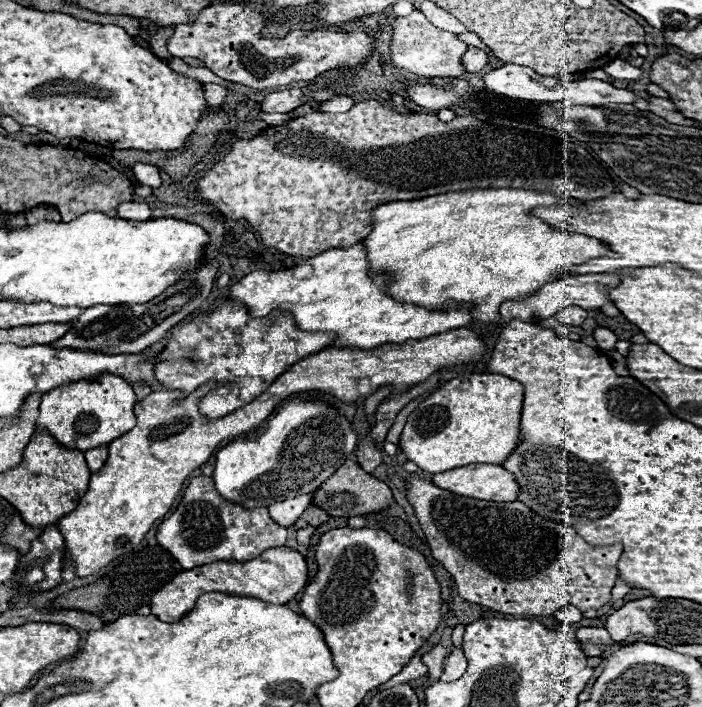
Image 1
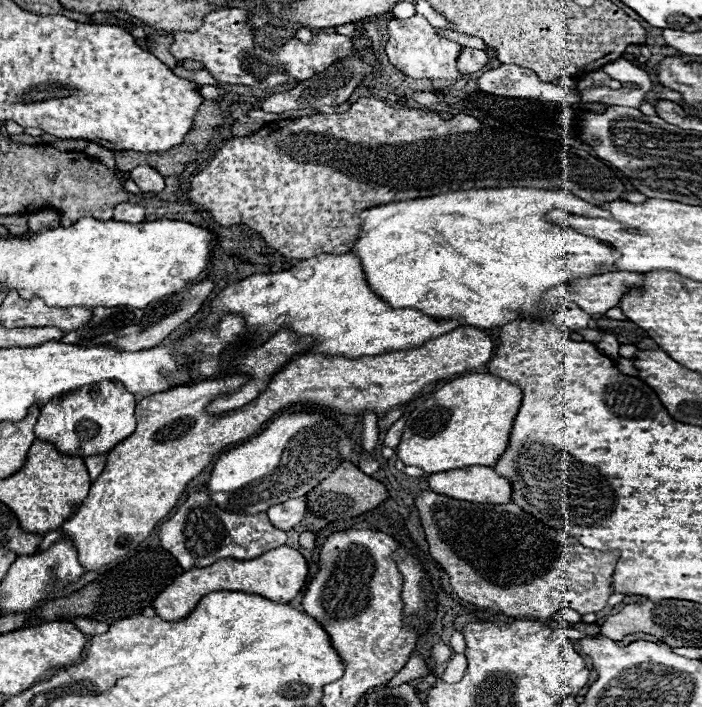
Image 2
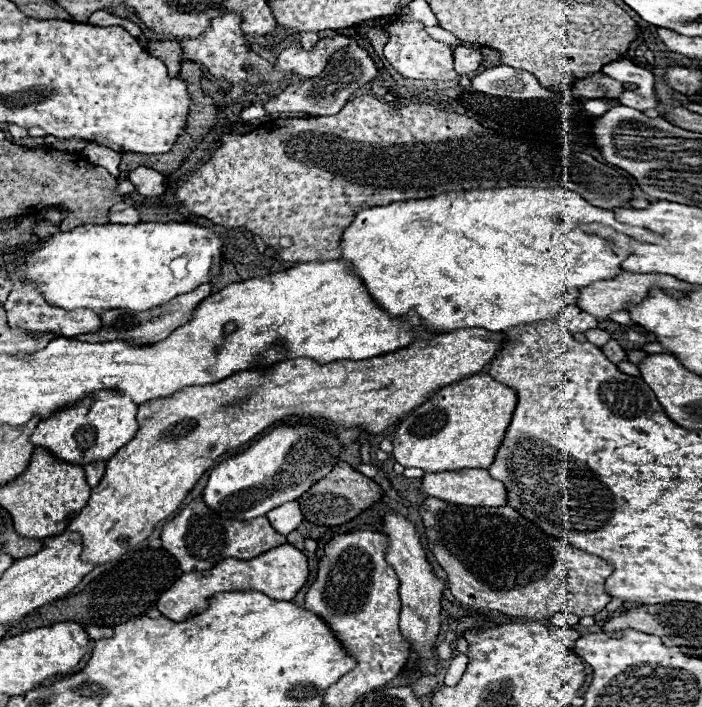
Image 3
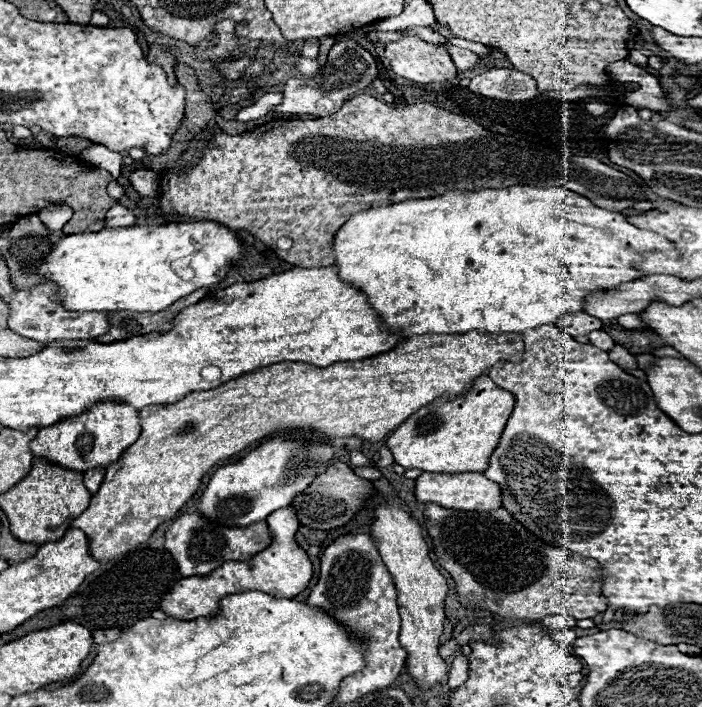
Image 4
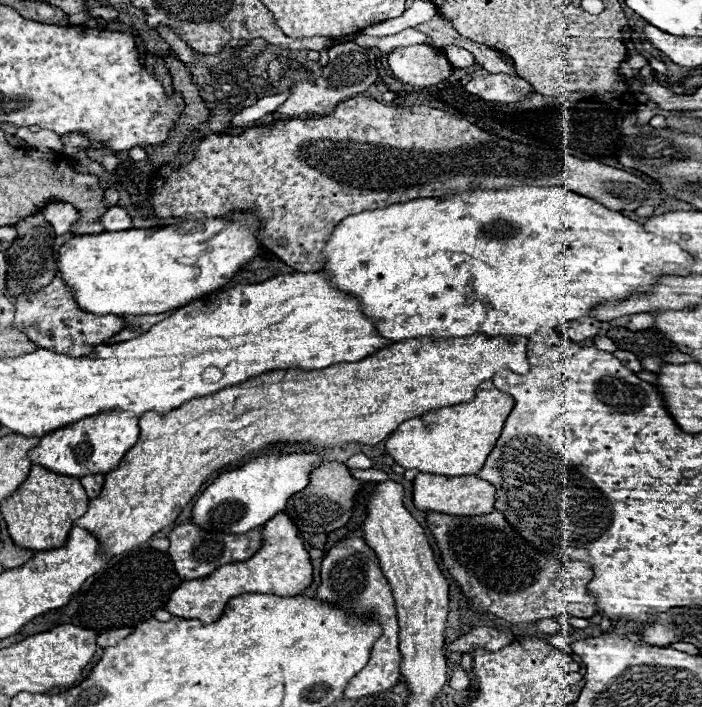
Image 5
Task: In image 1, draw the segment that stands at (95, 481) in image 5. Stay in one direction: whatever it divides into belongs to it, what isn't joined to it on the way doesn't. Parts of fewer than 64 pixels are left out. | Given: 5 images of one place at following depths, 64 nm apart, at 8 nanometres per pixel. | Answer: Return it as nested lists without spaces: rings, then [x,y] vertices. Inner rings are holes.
[[[102,446],[98,450],[88,450],[84,456],[86,456],[86,462],[88,462],[90,472],[98,472],[104,466],[106,458],[108,458],[108,450]]]

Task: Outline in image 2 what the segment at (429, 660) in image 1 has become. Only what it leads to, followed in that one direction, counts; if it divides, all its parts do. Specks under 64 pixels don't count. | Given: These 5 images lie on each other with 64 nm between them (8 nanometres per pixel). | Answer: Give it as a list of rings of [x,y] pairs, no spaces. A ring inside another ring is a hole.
[[[438,642],[438,644],[432,648],[430,660],[432,660],[432,664],[442,664],[442,662],[450,660],[450,656],[452,656],[452,648],[446,646],[446,644],[442,644],[442,642]]]

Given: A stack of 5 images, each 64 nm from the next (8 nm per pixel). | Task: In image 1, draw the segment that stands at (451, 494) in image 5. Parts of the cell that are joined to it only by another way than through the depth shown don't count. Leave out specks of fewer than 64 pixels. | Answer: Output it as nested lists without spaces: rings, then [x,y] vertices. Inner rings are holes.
[[[468,464],[434,474],[432,482],[452,494],[490,502],[514,502],[520,492],[514,476],[500,464]]]

